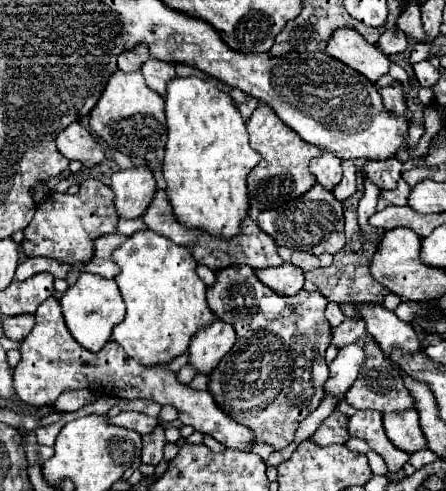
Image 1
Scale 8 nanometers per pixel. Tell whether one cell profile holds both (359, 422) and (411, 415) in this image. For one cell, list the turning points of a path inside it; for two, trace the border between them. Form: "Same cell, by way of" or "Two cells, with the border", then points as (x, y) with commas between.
Two cells, with the border (382, 415), (387, 438), (398, 449), (411, 453)

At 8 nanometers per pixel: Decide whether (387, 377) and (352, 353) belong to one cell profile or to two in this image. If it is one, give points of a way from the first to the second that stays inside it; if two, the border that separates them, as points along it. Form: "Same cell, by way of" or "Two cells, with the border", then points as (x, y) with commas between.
Two cells, with the border (344, 399), (344, 395), (349, 391), (357, 376), (359, 376), (362, 365), (366, 360), (366, 343), (362, 343), (362, 339), (360, 339)

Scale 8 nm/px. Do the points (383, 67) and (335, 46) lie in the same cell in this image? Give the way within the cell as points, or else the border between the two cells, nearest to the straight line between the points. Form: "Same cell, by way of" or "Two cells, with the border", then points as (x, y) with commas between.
Same cell, by way of (358, 54)

